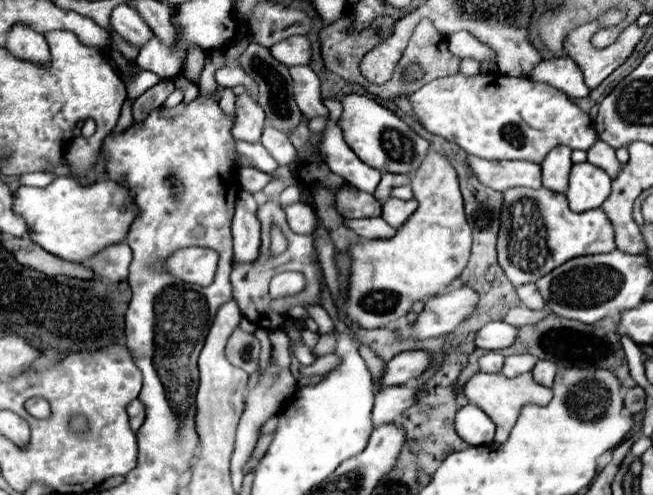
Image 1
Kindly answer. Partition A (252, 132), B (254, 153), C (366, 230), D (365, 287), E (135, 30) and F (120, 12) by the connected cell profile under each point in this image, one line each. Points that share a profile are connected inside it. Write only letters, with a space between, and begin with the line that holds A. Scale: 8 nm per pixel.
A
B
C
D
E F

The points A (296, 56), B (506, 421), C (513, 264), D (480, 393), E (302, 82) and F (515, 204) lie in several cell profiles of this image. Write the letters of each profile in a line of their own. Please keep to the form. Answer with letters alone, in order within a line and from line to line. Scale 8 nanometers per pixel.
A
B D
C F
E

